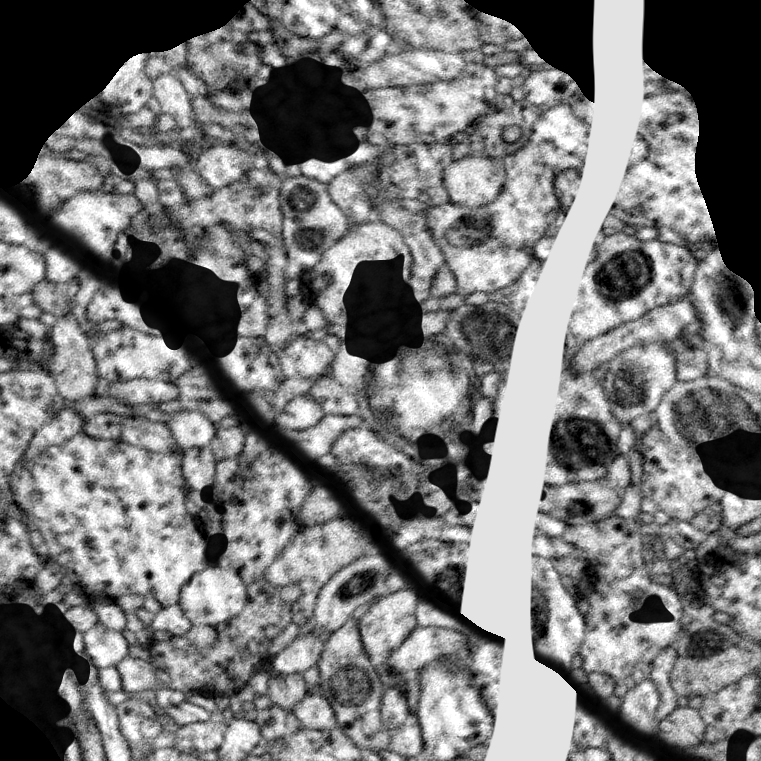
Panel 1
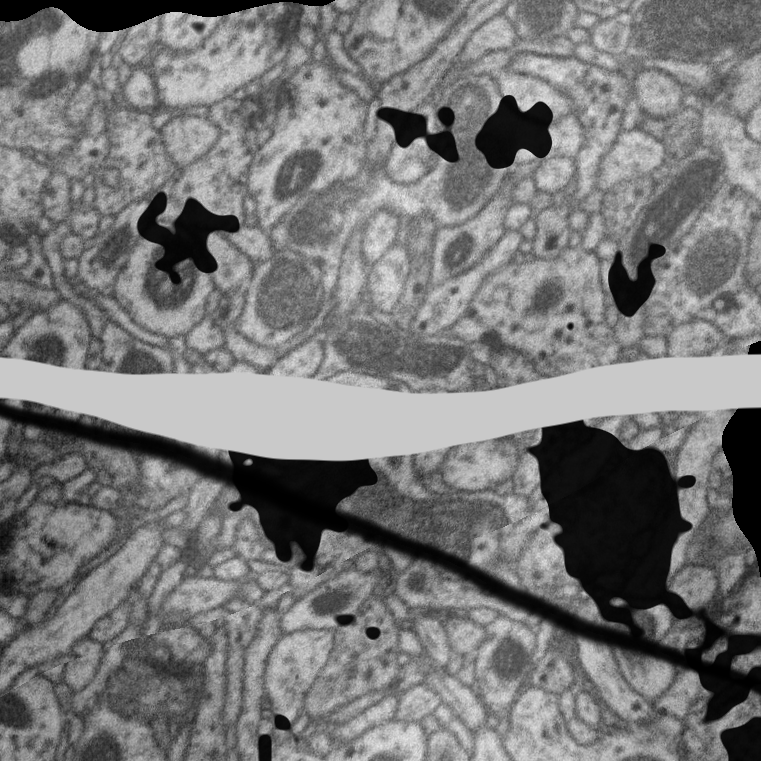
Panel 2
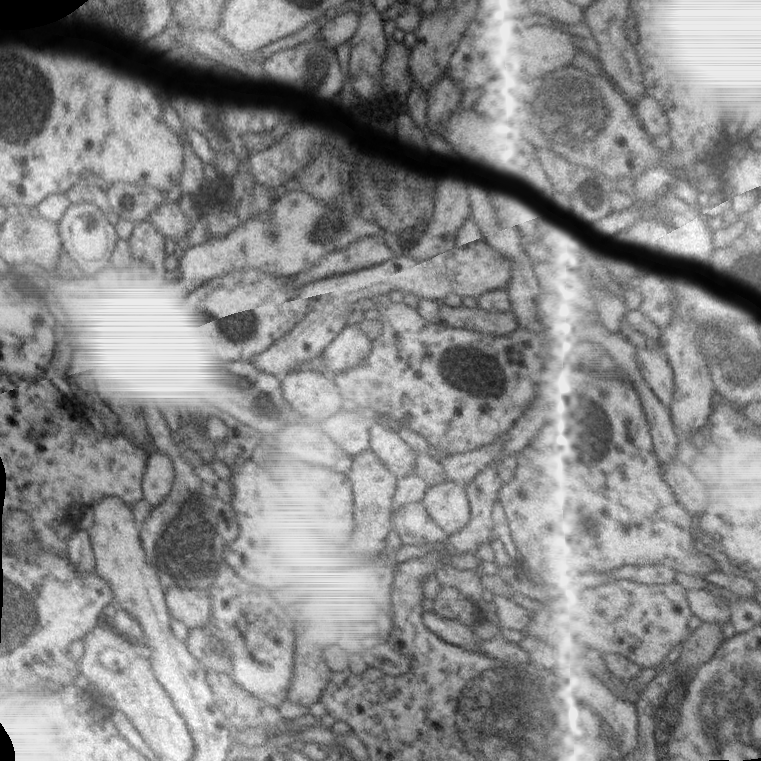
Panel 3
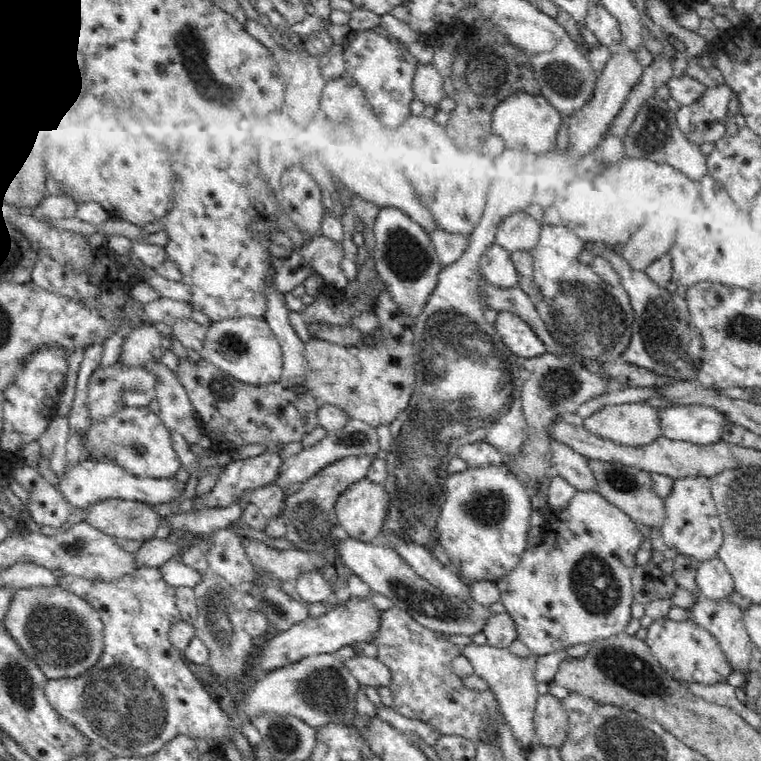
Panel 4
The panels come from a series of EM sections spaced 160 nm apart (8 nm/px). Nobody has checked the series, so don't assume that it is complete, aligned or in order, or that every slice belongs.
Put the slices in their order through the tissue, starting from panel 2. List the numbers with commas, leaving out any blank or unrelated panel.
2, 4, 1, 3

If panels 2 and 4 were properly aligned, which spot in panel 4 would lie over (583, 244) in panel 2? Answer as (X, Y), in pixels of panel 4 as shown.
(648, 618)

